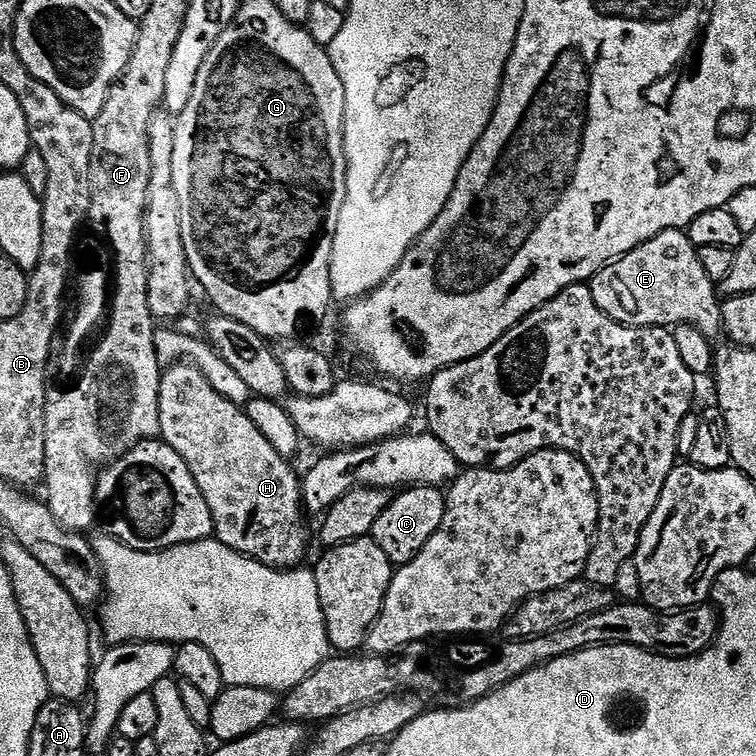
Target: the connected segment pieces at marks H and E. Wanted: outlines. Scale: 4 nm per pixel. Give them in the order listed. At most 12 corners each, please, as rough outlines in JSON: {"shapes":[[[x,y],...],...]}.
{"shapes":[[[195,363],[163,369],[159,439],[215,539],[271,568],[308,552],[301,477]],[[668,228],[590,281],[631,328],[724,323],[687,231]]]}

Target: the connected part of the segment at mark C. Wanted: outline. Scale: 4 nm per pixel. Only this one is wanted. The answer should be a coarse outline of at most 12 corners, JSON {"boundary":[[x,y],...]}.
{"boundary":[[436,486],[397,491],[370,539],[393,566],[410,562],[442,526]]}

